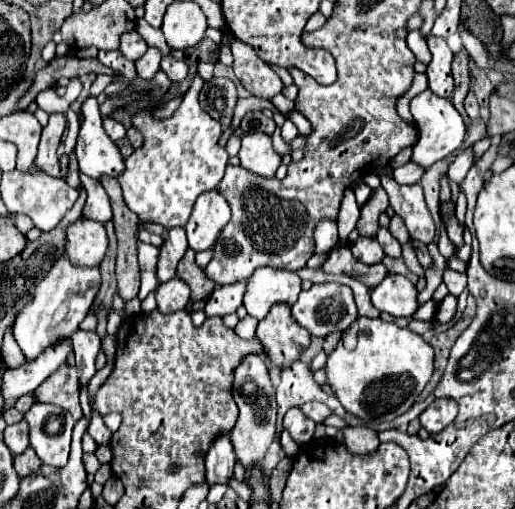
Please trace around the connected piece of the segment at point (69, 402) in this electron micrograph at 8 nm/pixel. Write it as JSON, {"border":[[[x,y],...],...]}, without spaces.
{"border":[[[62,364],[34,390],[34,398],[36,402],[56,404],[68,410],[74,416],[74,420],[80,420],[82,408],[78,402],[78,388],[80,388],[80,382],[78,382],[76,368],[70,364]]]}

